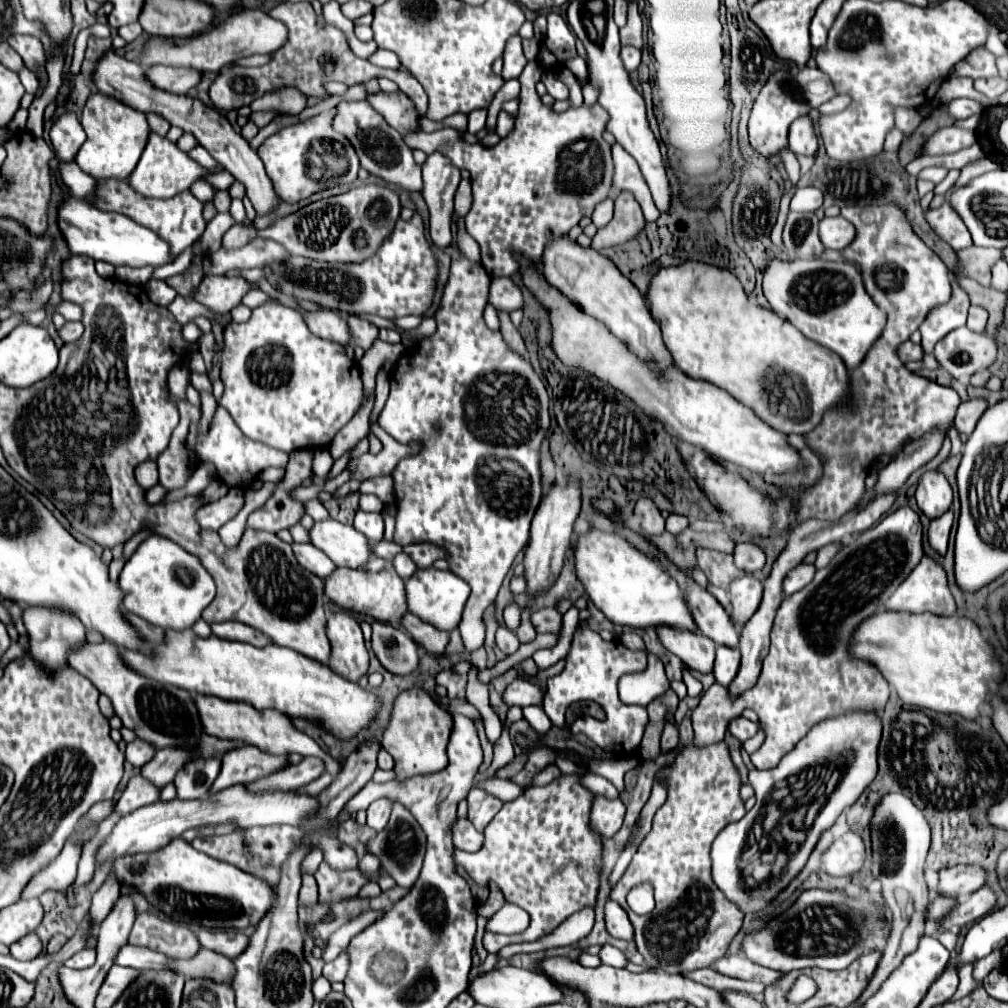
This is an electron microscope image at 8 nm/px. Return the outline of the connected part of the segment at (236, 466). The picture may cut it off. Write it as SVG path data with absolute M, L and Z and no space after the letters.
M166 388L166 392L168 392L168 398L176 404L176 408L180 412L180 424L172 434L170 446L158 458L160 484L166 490L184 488L188 484L188 478L192 476L192 472L198 468L198 464L204 464L204 462L214 464L220 482L224 482L228 486L240 486L240 488L246 488L268 466L286 466L286 462L288 462L286 452L270 448L268 444L262 444L262 442L256 442L256 440L250 440L248 436L244 436L240 432L240 428L234 424L232 416L224 408L218 406L212 416L210 428L206 432L200 432L202 408L188 400L176 398L168 388Z

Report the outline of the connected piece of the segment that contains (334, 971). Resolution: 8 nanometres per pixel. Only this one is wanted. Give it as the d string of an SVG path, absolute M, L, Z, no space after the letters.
M342 952L336 960L324 964L324 976L326 976L330 982L342 982L342 980L346 978L348 966L350 966L348 952Z

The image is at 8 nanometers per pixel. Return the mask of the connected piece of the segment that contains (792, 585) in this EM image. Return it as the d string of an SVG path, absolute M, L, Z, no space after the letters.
M798 564L796 568L792 568L786 578L784 578L784 584L782 584L782 592L784 592L784 598L792 596L794 592L802 590L806 584L810 584L812 576L814 576L816 568L812 564Z

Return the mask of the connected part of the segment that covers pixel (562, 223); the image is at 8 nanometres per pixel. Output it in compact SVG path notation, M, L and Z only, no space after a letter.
M538 60L528 62L518 78L522 84L522 92L520 92L520 110L514 116L514 128L506 138L502 138L492 148L464 142L462 134L454 128L442 128L432 134L426 132L402 134L402 140L406 142L408 148L422 150L426 154L440 152L452 162L452 166L470 172L474 202L464 218L464 224L466 232L478 242L482 264L486 266L490 276L512 276L514 272L520 270L520 256L532 262L540 260L544 248L554 238L566 236L570 228L574 228L584 216L592 216L596 204L606 200L612 188L614 164L610 144L602 138L608 120L606 112L602 112L598 104L594 104L592 108L582 106L582 108L568 108L566 112L554 112L552 108L542 104L540 96L534 90L540 76L542 66L538 64Z

